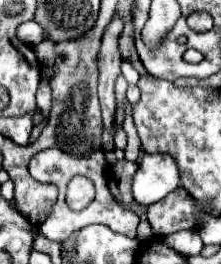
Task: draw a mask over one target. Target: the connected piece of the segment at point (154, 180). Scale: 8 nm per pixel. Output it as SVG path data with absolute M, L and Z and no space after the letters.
M143 155L133 175L135 203L149 207L179 187L179 169L169 155Z

